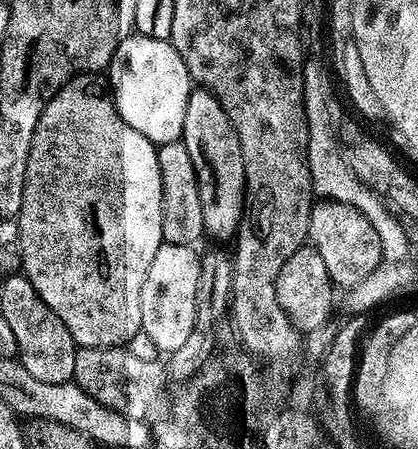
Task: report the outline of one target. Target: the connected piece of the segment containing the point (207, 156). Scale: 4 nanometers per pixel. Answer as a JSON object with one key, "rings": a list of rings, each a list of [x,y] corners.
{"rings":[[[195,87],[187,94],[182,143],[197,171],[197,191],[201,195],[203,225],[215,233],[238,234],[239,220],[243,218],[243,188],[245,163],[241,159],[241,139],[225,115],[225,107],[206,87]]]}

